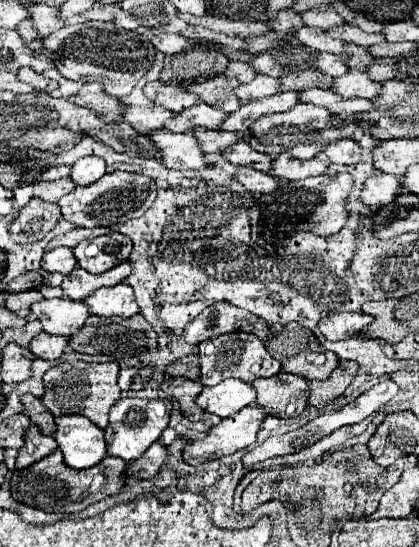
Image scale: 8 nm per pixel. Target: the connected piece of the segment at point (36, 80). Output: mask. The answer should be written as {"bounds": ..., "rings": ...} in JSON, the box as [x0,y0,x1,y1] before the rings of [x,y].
{"bounds":[19,67,59,93],"rings":[[[31,67],[21,69],[21,71],[19,71],[19,79],[21,79],[21,81],[25,81],[25,83],[29,83],[29,85],[33,85],[33,87],[35,87],[35,89],[39,89],[39,91],[45,91],[45,93],[51,93],[51,91],[55,91],[55,89],[59,87],[59,83],[57,83],[55,79],[43,77],[41,73],[33,71]]]}

